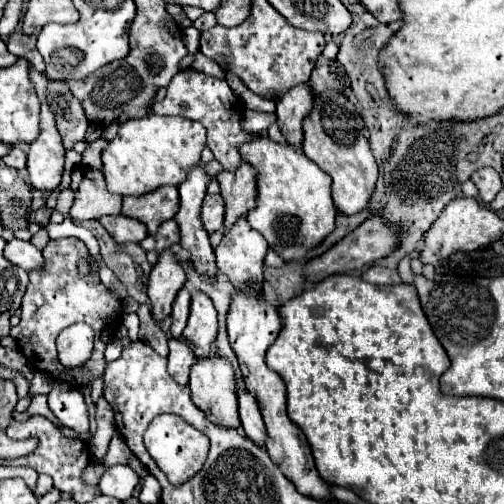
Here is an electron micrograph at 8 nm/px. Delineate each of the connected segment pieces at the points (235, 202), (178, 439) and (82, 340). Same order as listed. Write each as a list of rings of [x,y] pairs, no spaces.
[[[246,162],[240,164],[236,172],[220,172],[218,182],[222,188],[222,198],[226,204],[224,214],[224,232],[230,230],[230,226],[246,216],[250,208],[256,206],[256,182],[254,182],[254,168]]]
[[[162,414],[150,422],[144,434],[144,446],[148,454],[154,458],[156,466],[170,478],[172,486],[180,486],[182,482],[194,478],[194,474],[202,470],[208,454],[208,438],[174,414]]]
[[[72,324],[58,336],[58,358],[66,368],[76,368],[90,360],[94,350],[94,330],[88,324]]]

